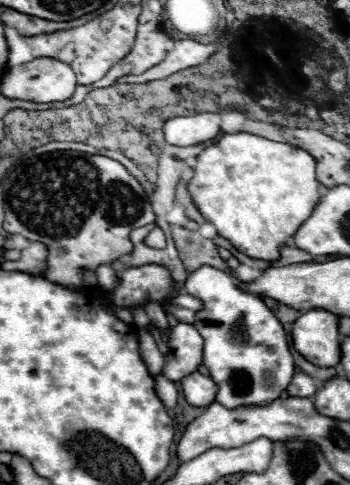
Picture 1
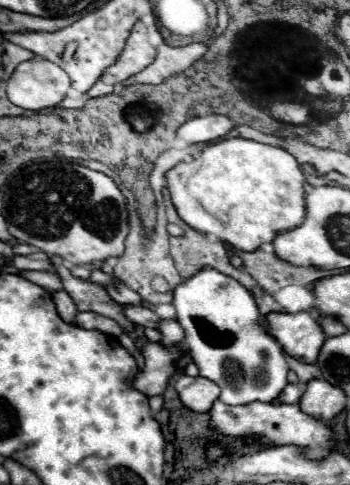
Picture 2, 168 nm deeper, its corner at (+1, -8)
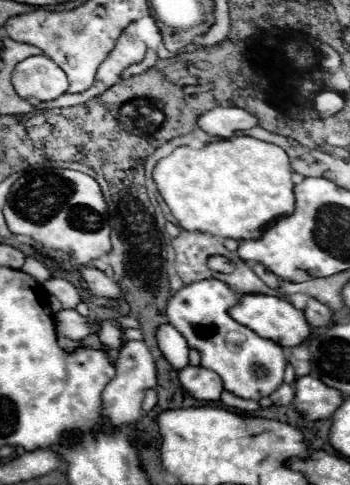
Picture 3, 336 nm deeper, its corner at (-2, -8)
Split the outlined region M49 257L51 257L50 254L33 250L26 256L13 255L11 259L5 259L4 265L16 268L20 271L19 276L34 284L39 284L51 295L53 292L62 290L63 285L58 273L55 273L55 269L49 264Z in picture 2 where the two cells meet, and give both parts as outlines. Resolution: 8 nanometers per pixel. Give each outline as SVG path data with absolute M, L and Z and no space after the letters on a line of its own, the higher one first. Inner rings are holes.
M33 250L32 253L26 256L13 255L11 259L5 259L4 265L12 266L16 270L51 270L55 271L52 265L49 264L50 254L46 254L39 250Z
M22 270L19 273L19 276L25 278L26 280L39 284L40 287L48 291L50 295L53 292L59 292L63 289L62 281L58 276L58 273L51 270Z

